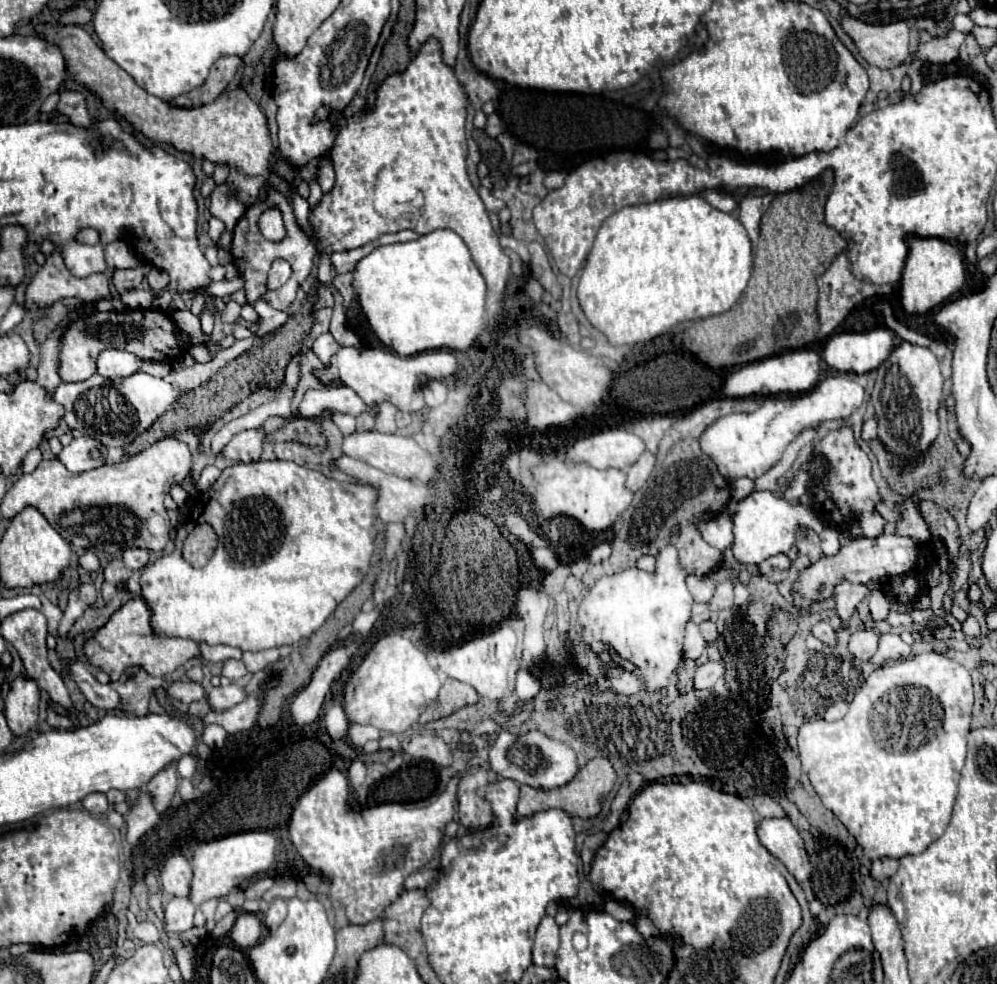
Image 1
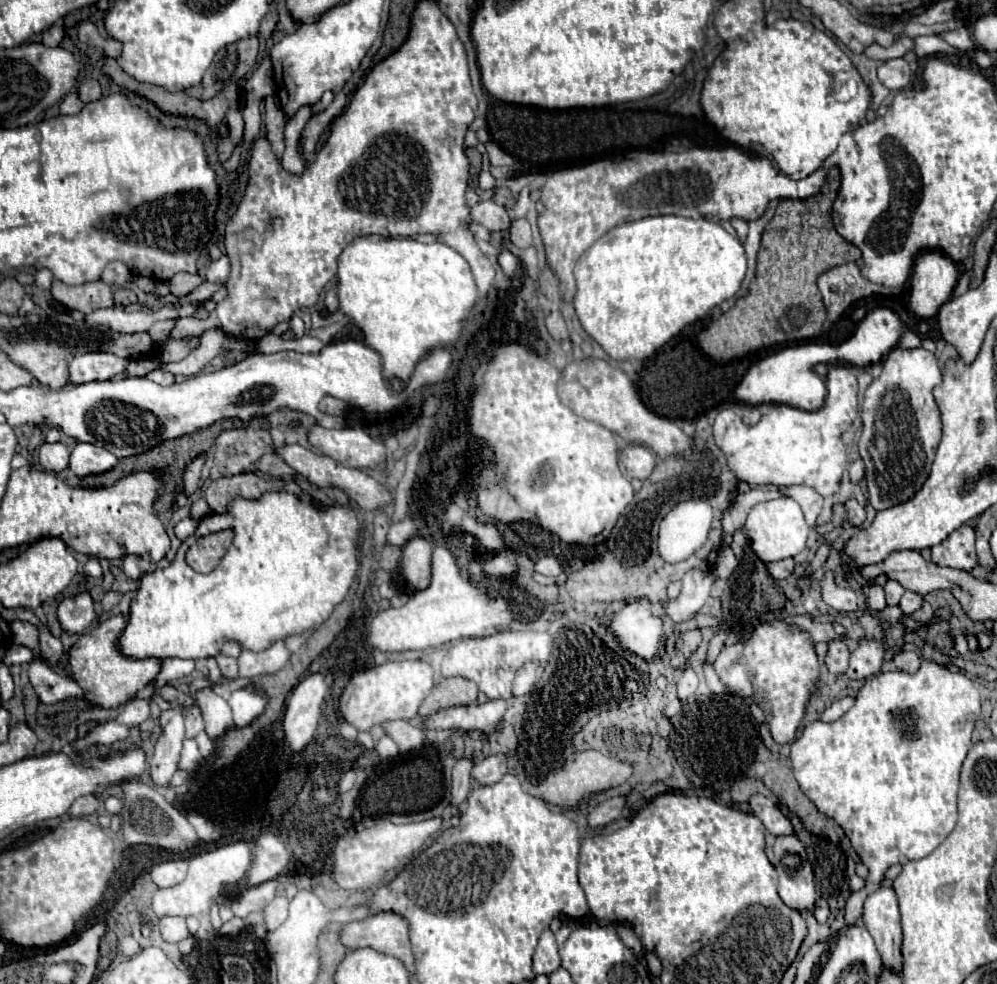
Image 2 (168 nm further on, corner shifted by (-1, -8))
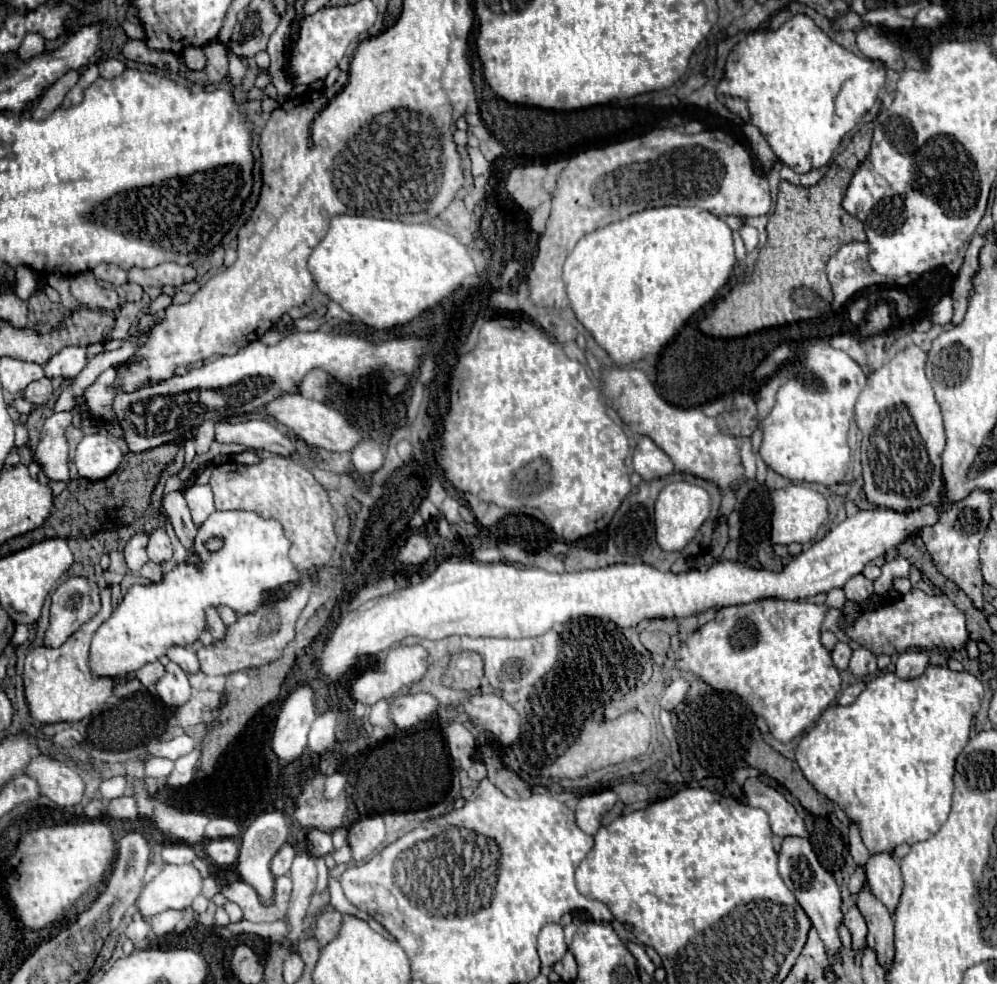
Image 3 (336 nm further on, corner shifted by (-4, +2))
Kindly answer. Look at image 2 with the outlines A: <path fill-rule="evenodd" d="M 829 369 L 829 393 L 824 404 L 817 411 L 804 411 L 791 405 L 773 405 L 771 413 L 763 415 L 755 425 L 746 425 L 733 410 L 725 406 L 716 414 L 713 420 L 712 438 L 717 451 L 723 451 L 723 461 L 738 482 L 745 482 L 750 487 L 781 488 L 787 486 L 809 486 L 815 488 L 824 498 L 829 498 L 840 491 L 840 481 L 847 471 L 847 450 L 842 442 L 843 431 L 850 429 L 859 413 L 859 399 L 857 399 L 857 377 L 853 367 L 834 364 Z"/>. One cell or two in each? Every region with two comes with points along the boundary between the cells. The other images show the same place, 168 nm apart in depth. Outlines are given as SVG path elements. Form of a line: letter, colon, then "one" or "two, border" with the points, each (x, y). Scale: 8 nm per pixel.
A: one

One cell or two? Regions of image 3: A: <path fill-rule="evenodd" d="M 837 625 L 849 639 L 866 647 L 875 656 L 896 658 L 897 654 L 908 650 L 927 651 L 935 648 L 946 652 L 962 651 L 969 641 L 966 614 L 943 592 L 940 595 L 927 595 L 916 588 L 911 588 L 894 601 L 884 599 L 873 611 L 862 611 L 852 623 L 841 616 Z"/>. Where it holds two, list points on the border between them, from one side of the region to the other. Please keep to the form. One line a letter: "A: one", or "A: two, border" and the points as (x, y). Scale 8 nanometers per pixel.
A: one

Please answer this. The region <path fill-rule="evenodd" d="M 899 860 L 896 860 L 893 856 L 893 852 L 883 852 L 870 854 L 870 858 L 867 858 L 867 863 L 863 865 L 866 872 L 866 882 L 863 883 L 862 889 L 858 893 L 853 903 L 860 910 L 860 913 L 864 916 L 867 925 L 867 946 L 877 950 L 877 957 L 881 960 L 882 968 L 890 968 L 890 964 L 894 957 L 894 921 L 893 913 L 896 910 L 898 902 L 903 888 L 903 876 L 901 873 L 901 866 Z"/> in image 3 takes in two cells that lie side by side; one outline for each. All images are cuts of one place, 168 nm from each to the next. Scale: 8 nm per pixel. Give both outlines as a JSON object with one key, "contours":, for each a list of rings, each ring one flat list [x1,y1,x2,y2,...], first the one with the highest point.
{"contours":[[[883,852,870,854,867,863,863,865,870,892,890,910,890,914,896,910,903,888,899,862,893,852]],[[867,882,853,901,867,925,867,946,877,950,882,968,890,968,894,957,894,921,890,910,874,897]]]}

